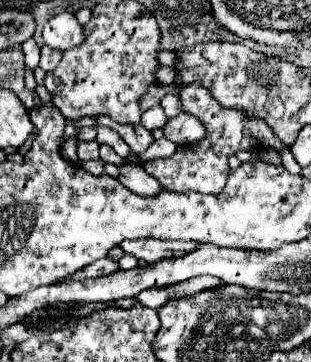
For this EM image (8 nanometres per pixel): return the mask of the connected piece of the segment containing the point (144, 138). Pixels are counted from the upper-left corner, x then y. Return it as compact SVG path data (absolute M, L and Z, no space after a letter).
M99 116L97 118L97 126L107 126L113 128L115 132L119 132L119 136L129 144L131 152L145 152L151 144L153 144L153 134L149 130L145 130L143 126L129 126L129 124L119 124L107 116Z

